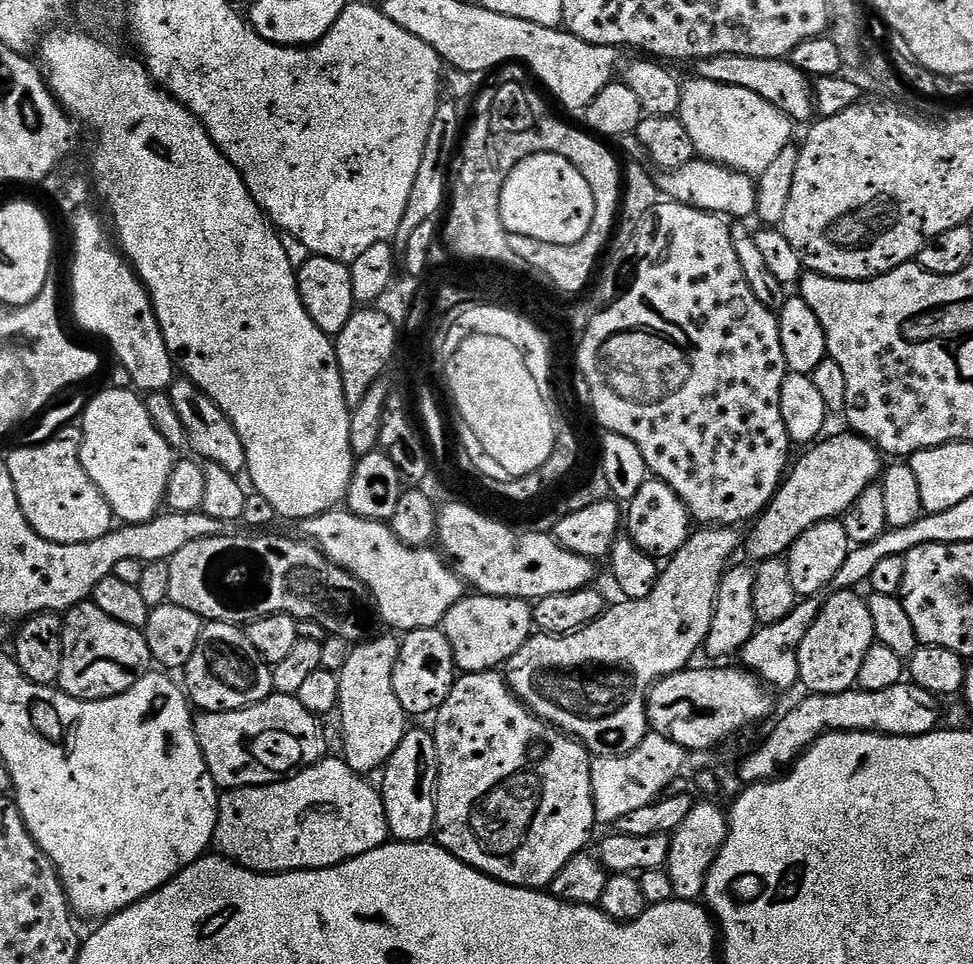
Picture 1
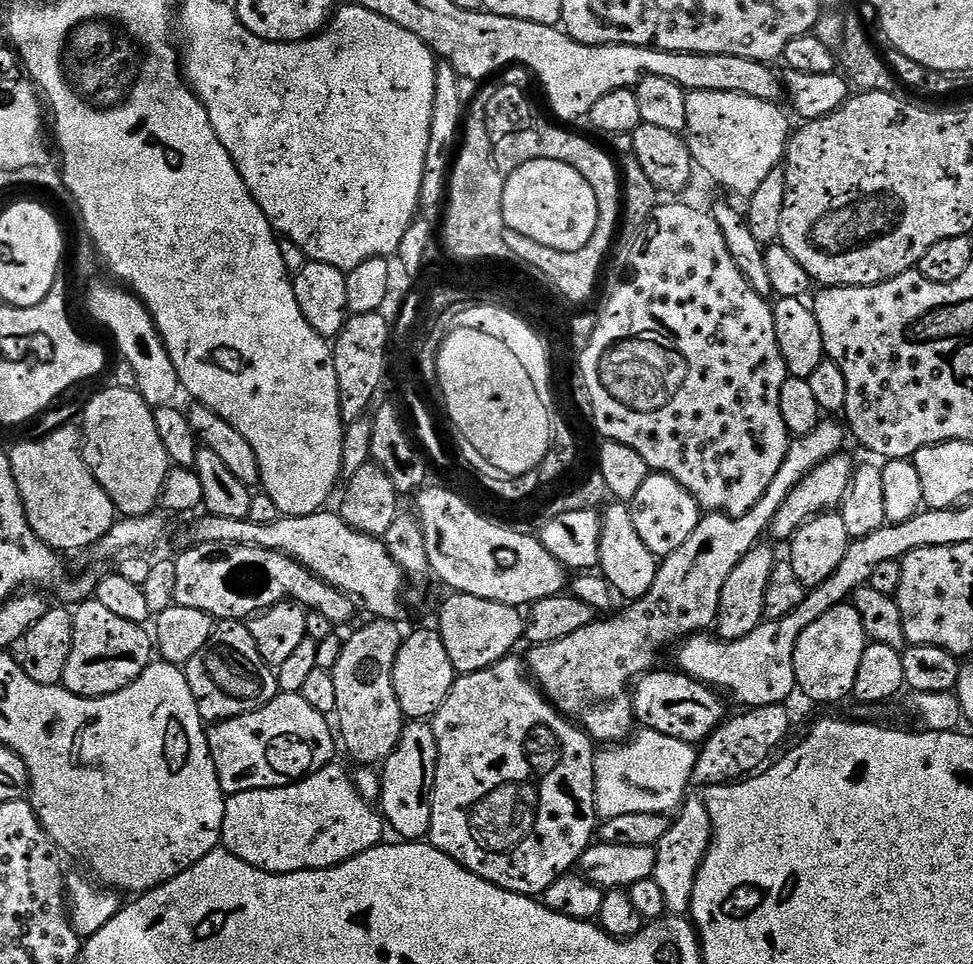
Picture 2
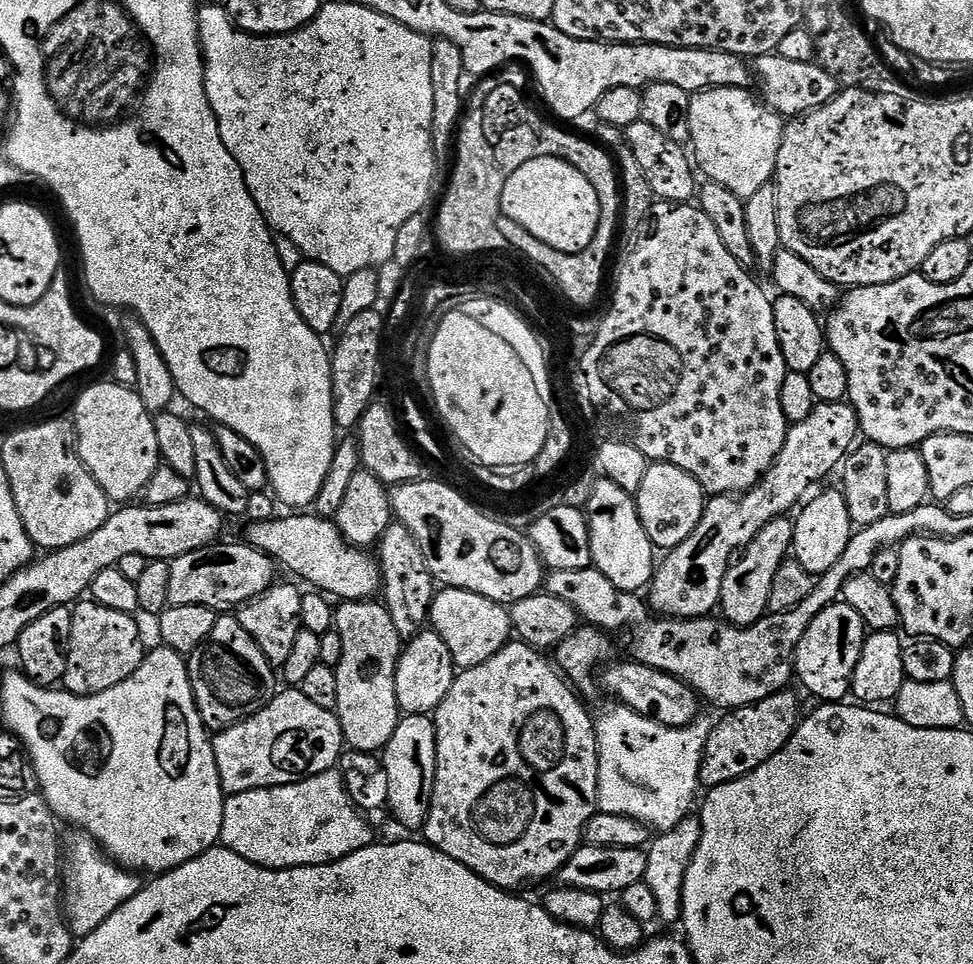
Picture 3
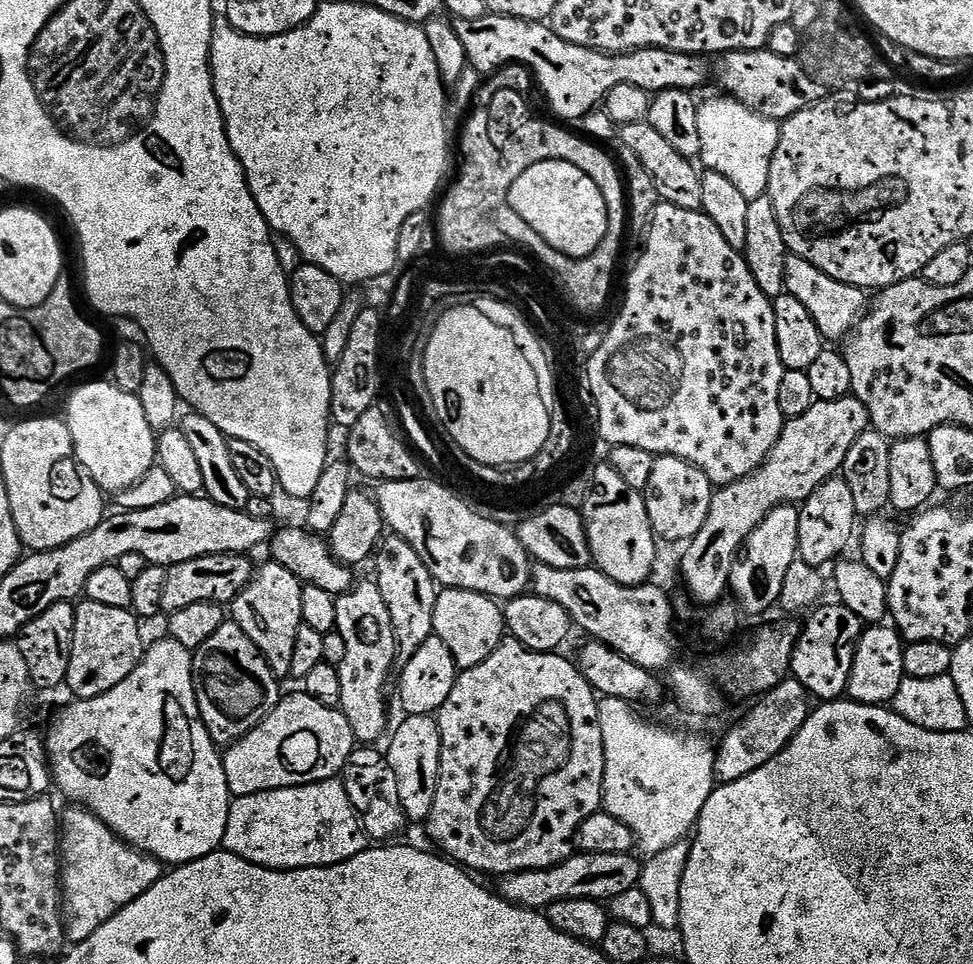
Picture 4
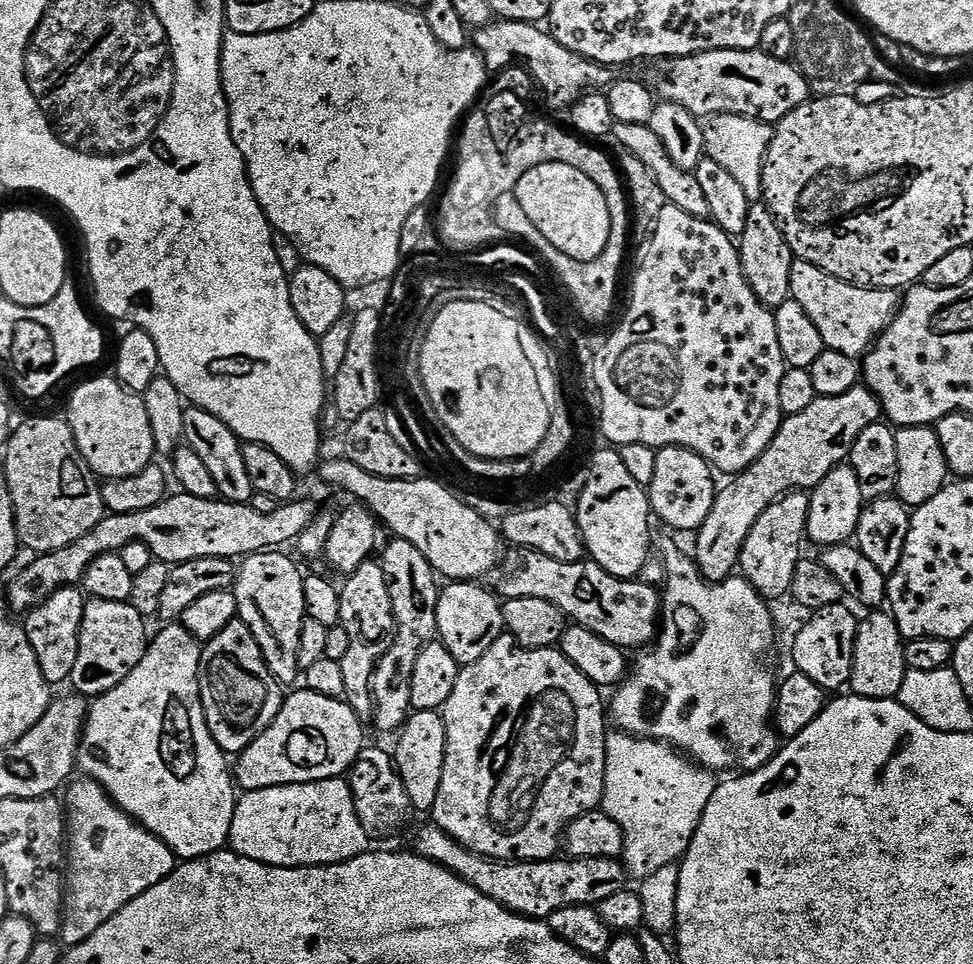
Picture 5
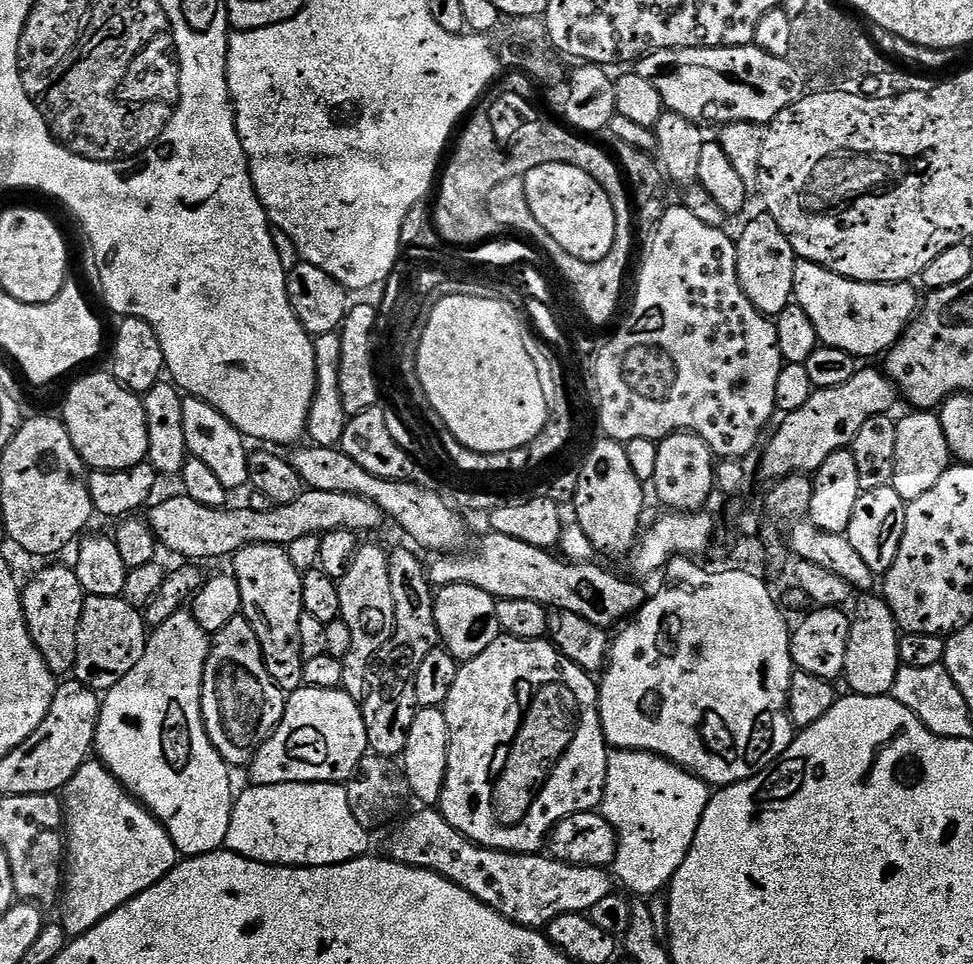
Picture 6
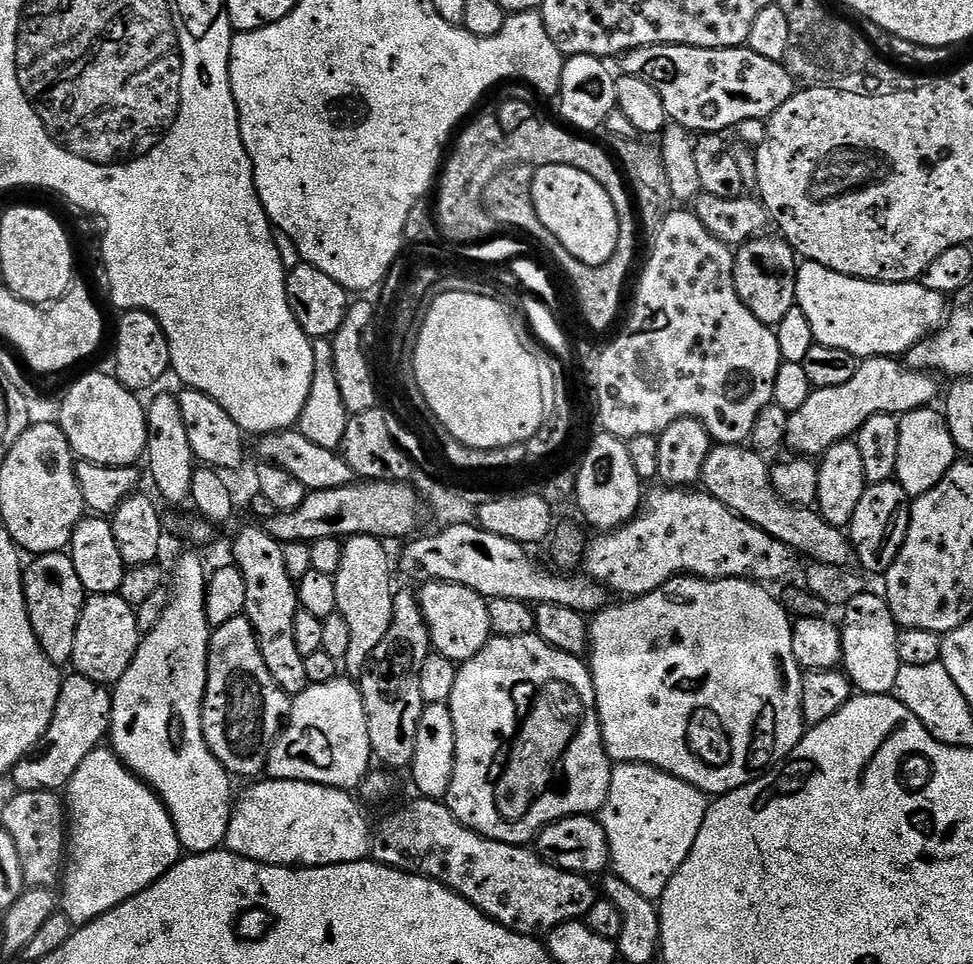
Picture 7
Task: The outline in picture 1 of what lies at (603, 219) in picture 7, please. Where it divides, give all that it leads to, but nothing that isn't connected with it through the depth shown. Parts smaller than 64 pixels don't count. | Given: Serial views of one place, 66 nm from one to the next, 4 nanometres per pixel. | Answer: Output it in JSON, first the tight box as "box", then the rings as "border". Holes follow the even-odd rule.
{"box":[502,154,595,246],"border":[[[534,154],[518,162],[502,186],[502,226],[512,238],[570,246],[586,238],[586,230],[594,222],[595,205],[590,182],[569,160],[558,154]]]}

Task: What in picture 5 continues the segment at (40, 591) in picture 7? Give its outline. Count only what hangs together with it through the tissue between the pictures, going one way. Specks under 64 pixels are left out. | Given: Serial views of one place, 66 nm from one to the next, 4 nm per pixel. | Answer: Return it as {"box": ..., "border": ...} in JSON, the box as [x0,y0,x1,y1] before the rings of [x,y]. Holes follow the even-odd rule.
{"box":[23,587,85,686],"border":[[[79,587],[60,588],[23,617],[24,633],[34,650],[34,658],[38,658],[42,678],[46,678],[48,684],[59,686],[63,680],[64,683],[71,681],[74,662],[78,662],[78,638],[85,603],[85,593]]]}

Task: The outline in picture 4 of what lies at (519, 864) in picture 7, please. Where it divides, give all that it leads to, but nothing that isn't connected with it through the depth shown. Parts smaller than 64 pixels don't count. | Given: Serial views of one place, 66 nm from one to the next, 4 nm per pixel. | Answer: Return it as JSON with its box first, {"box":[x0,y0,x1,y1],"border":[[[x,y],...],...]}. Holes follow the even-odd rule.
{"box":[498,852,642,910],"border":[[[632,852],[626,854],[573,854],[561,864],[542,870],[511,872],[509,876],[499,877],[498,894],[520,908],[547,910],[551,904],[563,900],[598,900],[607,902],[618,898],[625,890],[637,887],[642,869],[641,861],[635,860]]]}

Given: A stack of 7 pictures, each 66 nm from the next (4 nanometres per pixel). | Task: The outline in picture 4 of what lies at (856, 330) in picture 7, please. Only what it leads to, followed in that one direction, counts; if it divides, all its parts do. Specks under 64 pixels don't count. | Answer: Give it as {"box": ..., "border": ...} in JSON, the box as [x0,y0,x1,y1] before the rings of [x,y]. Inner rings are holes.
{"box":[784,255,870,342],"border":[[[789,255],[784,275],[784,290],[787,295],[798,298],[798,302],[802,302],[806,310],[810,310],[810,318],[818,322],[818,330],[828,342],[840,339],[843,341],[860,323],[861,316],[870,304],[870,296],[865,289],[838,282],[830,278],[830,274],[822,274],[818,266],[806,262],[806,258],[801,256]]]}

